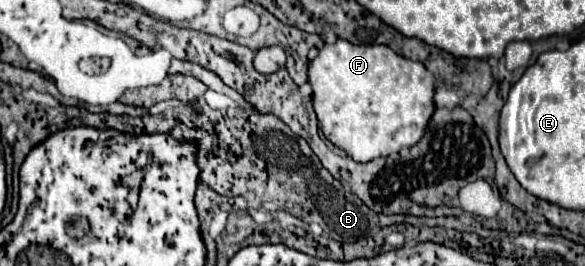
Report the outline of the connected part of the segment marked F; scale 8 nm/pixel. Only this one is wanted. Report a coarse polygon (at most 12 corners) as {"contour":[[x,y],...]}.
{"contour":[[387,45],[309,63],[323,135],[361,163],[423,137],[433,73]]}

